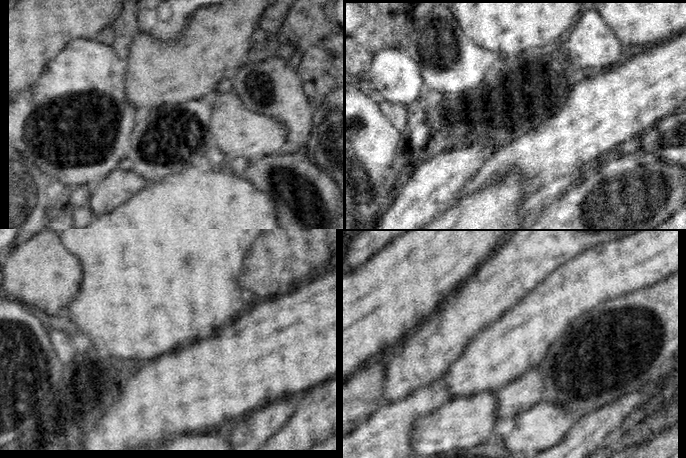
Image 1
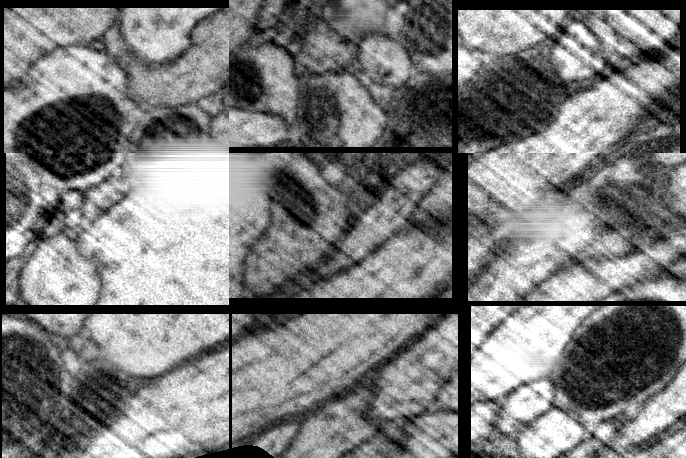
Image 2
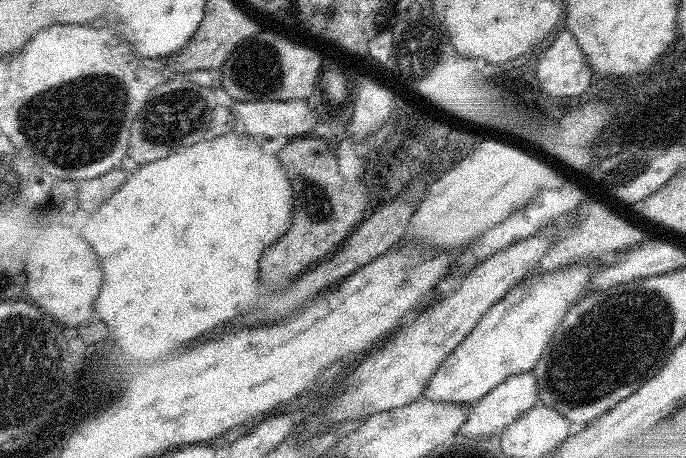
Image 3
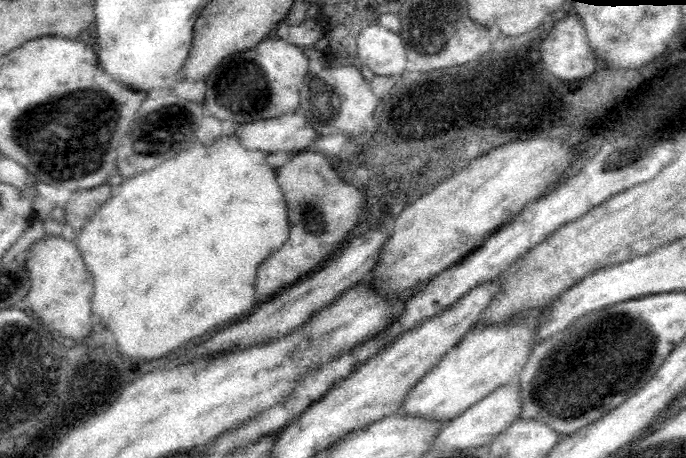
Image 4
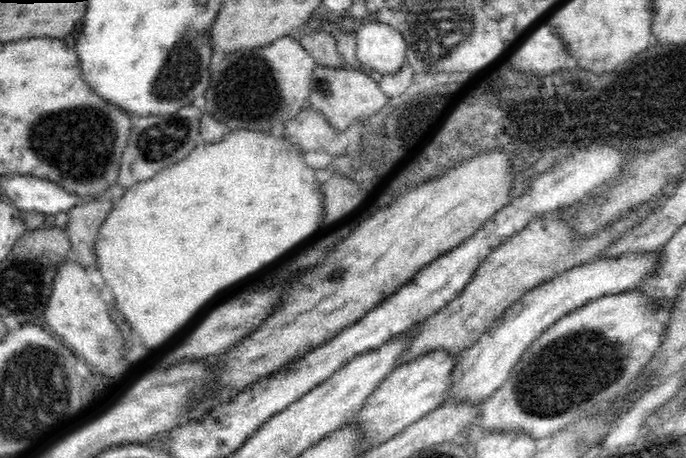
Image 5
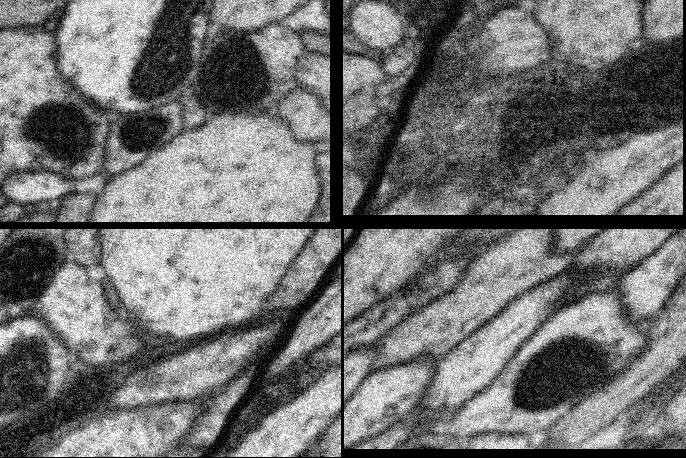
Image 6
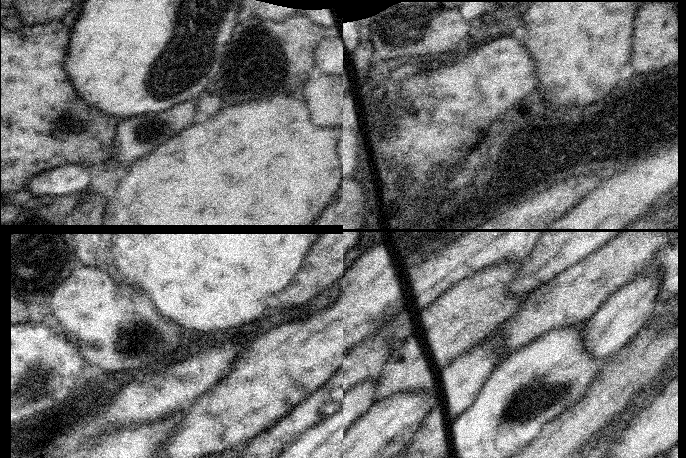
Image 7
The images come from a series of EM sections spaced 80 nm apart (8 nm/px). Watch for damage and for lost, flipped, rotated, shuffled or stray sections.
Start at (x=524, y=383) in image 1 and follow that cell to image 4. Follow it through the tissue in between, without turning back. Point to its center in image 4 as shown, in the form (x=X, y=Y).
(x=479, y=425)

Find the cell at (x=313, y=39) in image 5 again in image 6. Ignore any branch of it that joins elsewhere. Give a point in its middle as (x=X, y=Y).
(x=314, y=42)

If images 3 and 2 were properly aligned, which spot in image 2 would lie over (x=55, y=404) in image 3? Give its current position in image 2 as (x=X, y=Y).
(x=52, y=418)

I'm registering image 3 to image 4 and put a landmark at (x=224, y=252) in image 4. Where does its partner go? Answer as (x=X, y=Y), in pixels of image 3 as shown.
(x=231, y=241)

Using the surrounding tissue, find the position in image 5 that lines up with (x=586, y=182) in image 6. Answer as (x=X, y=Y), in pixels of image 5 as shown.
(x=592, y=194)

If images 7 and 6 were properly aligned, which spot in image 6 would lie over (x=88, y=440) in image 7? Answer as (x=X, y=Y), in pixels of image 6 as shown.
(x=75, y=439)

